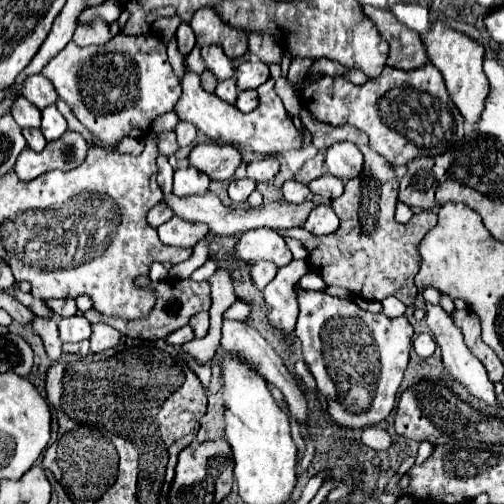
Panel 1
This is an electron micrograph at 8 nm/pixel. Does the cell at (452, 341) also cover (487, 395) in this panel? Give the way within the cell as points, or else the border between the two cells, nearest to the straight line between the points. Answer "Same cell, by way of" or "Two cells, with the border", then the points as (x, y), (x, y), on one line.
Same cell, by way of (466, 371)

